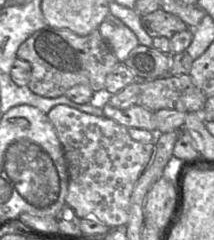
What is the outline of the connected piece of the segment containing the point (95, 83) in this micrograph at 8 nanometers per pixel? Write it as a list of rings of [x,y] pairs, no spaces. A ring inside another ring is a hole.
[[[46,26],[33,33],[17,50],[17,58],[31,65],[31,76],[27,87],[35,94],[56,98],[75,85],[89,87],[97,97],[105,95],[107,74],[120,63],[112,52],[108,42],[98,30],[86,36],[79,36],[68,29]]]

